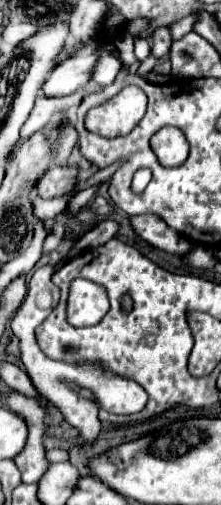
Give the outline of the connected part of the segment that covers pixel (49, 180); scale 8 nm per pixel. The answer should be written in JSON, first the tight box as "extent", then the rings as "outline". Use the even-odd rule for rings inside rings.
{"extent":[35,167,77,199],"outline":[[[53,167],[53,169],[47,169],[41,175],[41,179],[37,181],[37,185],[35,185],[39,197],[51,199],[51,197],[59,197],[59,195],[71,191],[73,185],[77,183],[75,173],[77,173],[75,167]]]}

